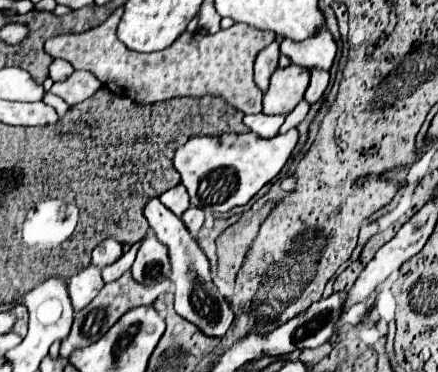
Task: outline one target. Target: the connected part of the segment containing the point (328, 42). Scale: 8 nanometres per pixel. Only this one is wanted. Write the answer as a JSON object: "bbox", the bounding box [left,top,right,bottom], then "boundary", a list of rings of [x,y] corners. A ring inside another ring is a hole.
{"bbox":[279,26,337,70],"boundary":[[[321,26],[313,32],[313,36],[309,36],[303,42],[293,42],[289,38],[285,38],[279,46],[281,54],[285,54],[293,64],[303,66],[303,68],[323,68],[329,70],[333,66],[335,54],[337,54],[337,44],[331,36],[331,32]]]}

